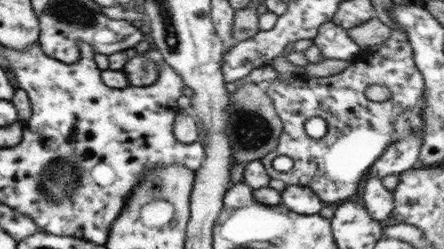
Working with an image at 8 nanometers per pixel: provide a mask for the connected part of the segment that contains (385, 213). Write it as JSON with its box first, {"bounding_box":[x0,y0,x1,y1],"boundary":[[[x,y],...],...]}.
{"bounding_box":[362,177,394,222],"boundary":[[[370,177],[366,180],[362,201],[368,215],[379,222],[390,217],[394,209],[393,193],[383,187],[380,178]]]}

